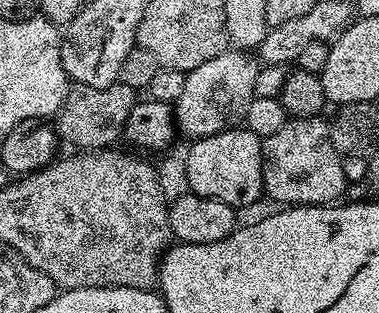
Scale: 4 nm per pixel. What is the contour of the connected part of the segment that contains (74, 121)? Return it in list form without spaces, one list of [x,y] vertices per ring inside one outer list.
[[[120,82],[107,86],[106,88],[92,88],[82,84],[73,84],[69,93],[65,95],[63,106],[57,111],[55,127],[57,135],[62,141],[65,140],[73,147],[73,150],[109,150],[118,139],[122,139],[125,131],[125,123],[131,114],[134,104],[138,103],[139,96],[134,88]]]

